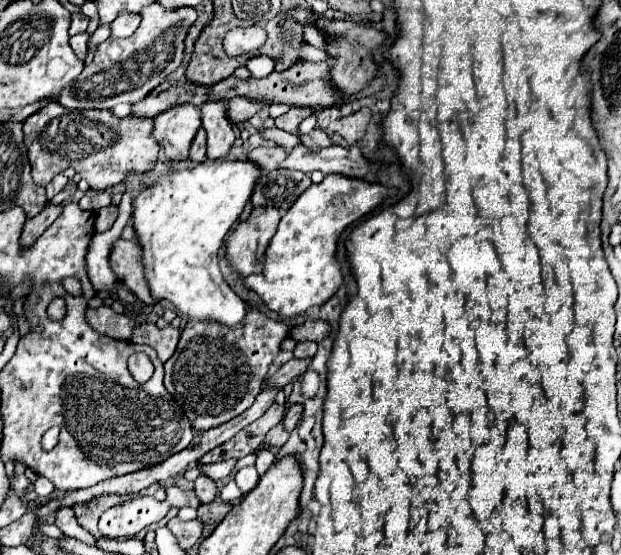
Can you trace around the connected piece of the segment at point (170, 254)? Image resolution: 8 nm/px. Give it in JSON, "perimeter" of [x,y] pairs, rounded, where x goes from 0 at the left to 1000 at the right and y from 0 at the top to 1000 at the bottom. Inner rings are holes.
{"perimeter":[[[359,290],[359,294],[324,294],[311,305],[279,308],[279,315],[262,315],[250,333],[230,341],[214,362],[214,395],[224,438],[230,445],[233,495],[243,517],[246,539],[275,542],[288,564],[320,575],[346,578],[366,589],[391,582],[398,568],[398,542],[391,542],[359,503],[349,474],[349,452],[372,413],[372,405],[391,384],[391,373],[411,344],[411,330],[420,319],[420,305],[404,290]]]}

